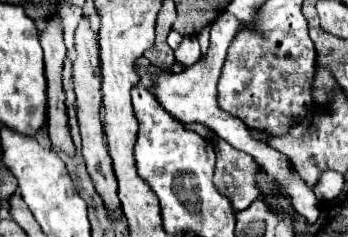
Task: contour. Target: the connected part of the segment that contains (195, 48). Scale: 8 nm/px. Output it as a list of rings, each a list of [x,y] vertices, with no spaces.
[[[196,35],[184,37],[180,47],[174,50],[176,60],[184,67],[190,67],[201,58],[200,45]]]

